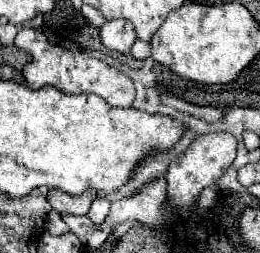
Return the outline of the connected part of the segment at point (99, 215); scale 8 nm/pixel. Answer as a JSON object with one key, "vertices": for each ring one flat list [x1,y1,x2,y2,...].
{"vertices":[[98,196,98,198,92,202,88,216,90,216,90,220,92,220,94,224,102,224,102,222,106,220,108,212,110,212,110,200,104,198,104,196]]}

